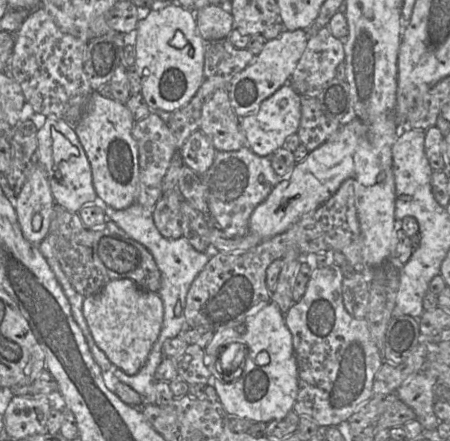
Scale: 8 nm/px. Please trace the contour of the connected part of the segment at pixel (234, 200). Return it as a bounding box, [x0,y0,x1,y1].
[199,146,281,237]

